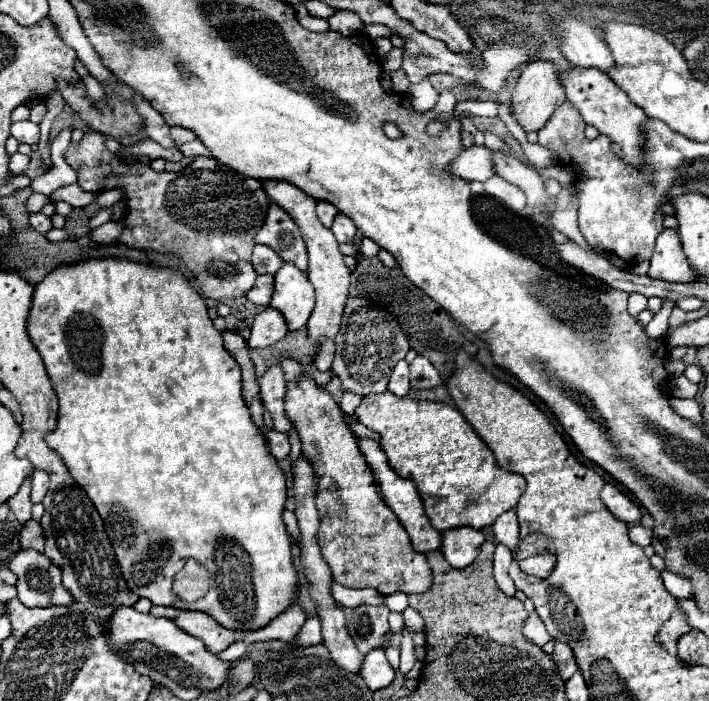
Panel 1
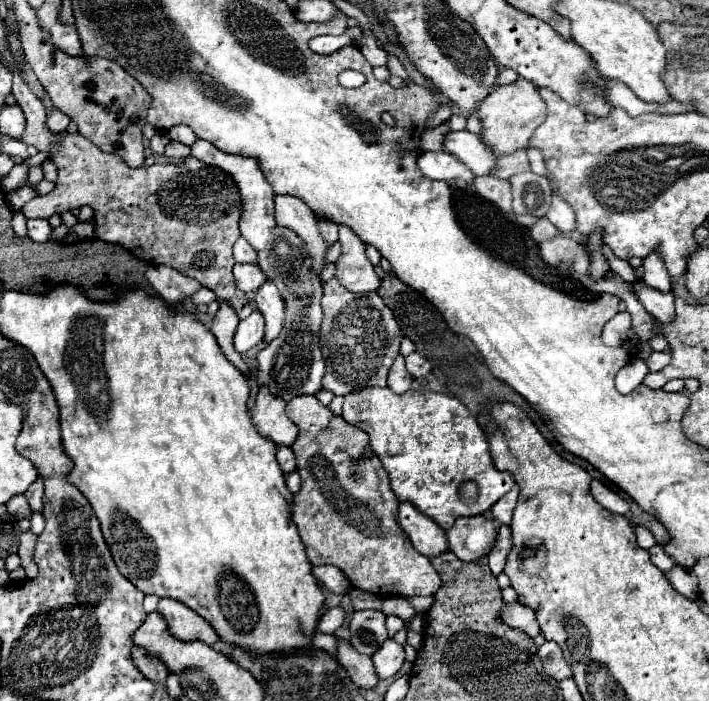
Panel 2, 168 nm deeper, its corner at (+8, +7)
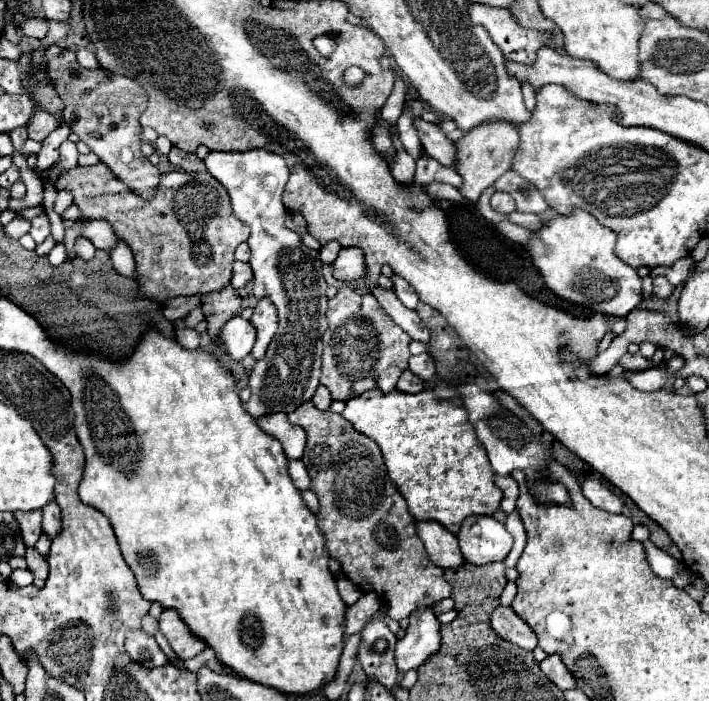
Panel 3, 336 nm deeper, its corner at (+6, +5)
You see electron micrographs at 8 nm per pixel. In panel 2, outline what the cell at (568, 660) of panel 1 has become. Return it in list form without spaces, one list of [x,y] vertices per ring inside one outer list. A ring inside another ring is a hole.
[[[546,641],[540,649],[538,649],[538,657],[542,659],[544,663],[544,671],[556,679],[556,681],[562,681],[562,679],[568,679],[570,677],[570,667],[566,665],[564,661],[564,655],[562,655],[562,649],[554,643],[554,641]]]

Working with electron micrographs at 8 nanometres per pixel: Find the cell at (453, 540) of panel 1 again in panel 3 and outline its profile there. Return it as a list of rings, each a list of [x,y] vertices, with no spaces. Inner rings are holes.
[[[470,515],[462,521],[458,543],[466,563],[488,565],[504,561],[512,547],[512,535],[494,517]]]

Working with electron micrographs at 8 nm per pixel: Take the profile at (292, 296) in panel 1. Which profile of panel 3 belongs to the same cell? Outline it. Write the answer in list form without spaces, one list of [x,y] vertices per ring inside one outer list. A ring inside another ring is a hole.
[[[264,297],[264,299],[258,301],[258,305],[254,307],[254,315],[252,315],[250,323],[258,331],[252,355],[256,359],[262,359],[262,355],[266,353],[266,347],[270,345],[270,339],[274,337],[274,333],[278,329],[278,313],[276,313],[274,303],[268,297]]]

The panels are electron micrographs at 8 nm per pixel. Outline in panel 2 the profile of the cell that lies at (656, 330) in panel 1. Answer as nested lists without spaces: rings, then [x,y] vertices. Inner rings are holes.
[[[652,253],[644,259],[642,263],[644,267],[644,277],[642,281],[658,291],[670,291],[670,277],[668,277],[668,271],[666,271],[666,265],[664,261],[658,257],[658,253]]]

